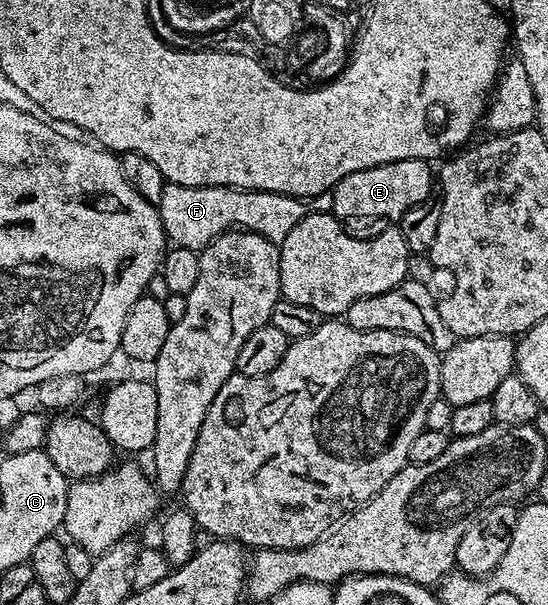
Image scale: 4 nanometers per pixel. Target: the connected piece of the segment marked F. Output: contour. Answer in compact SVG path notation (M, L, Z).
M165 184L158 203L164 236L182 249L205 249L218 235L236 230L251 231L274 242L282 242L306 212L305 202L284 193L261 193L251 189L234 189L226 185L214 187L182 187Z

